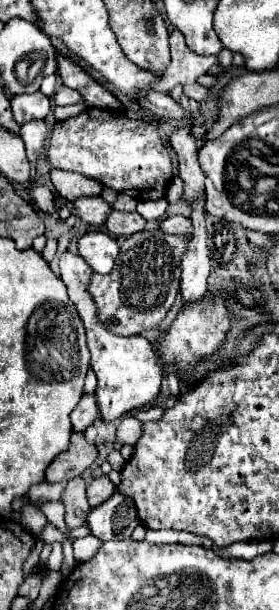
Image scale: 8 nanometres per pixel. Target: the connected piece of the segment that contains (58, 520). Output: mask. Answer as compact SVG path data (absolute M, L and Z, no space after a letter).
M44 501L41 505L35 505L35 507L40 509L47 520L62 532L69 531L64 521L65 507L61 501Z

